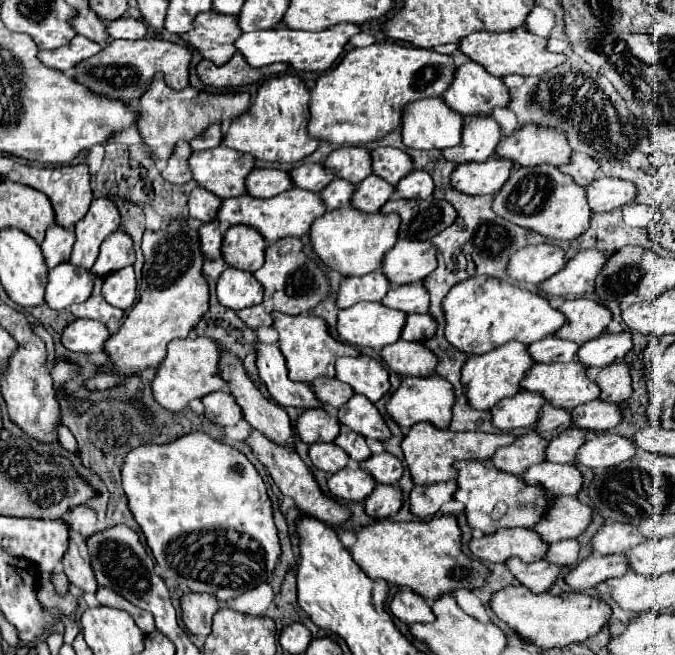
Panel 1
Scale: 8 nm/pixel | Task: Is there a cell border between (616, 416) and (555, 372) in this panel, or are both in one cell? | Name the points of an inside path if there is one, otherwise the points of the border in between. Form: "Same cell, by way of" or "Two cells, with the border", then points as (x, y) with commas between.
Two cells, with the border (570, 412), (577, 406), (584, 405), (584, 403), (589, 403), (594, 399), (600, 398)

